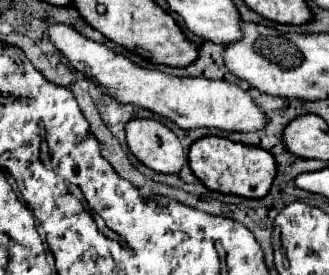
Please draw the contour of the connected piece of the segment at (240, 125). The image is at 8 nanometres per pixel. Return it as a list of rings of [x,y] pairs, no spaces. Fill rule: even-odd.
[[[51,25],[49,35],[51,35],[51,41],[55,43],[55,47],[69,59],[69,63],[77,71],[81,71],[91,81],[97,81],[117,101],[145,107],[159,117],[167,117],[167,119],[175,121],[181,129],[215,127],[221,131],[251,133],[251,131],[263,129],[269,123],[269,117],[251,99],[251,95],[247,95],[243,89],[239,89],[237,85],[233,85],[229,81],[175,77],[175,75],[167,75],[163,71],[135,65],[131,59],[123,57],[121,53],[111,51],[103,43],[83,37],[69,25]]]

